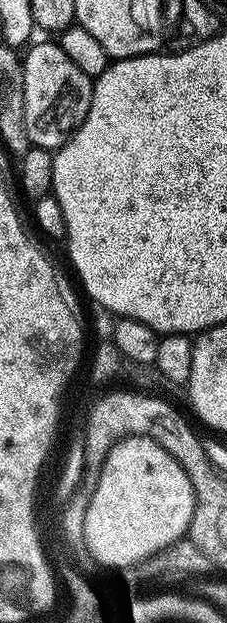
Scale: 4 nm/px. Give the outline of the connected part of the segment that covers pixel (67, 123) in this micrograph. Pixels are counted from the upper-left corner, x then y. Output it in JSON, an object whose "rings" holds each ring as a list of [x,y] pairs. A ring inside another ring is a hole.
{"rings":[[[42,41],[39,45],[33,45],[25,50],[22,63],[24,123],[31,146],[57,151],[74,136],[74,130],[88,115],[94,94],[92,78],[84,75],[84,71],[80,71],[80,67],[64,55],[61,44]]]}

